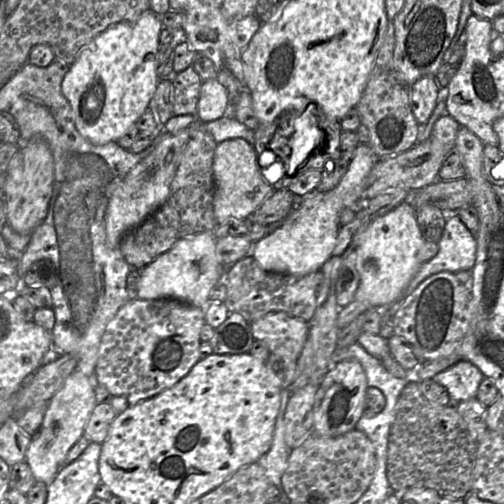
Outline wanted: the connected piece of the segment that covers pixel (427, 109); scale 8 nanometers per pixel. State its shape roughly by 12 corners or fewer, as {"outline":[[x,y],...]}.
{"outline":[[435,75],[410,86],[413,115],[426,124],[436,105]]}

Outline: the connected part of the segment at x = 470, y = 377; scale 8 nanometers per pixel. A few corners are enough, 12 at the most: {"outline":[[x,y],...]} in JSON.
{"outline":[[459,360],[432,379],[450,404],[476,398],[485,376]]}

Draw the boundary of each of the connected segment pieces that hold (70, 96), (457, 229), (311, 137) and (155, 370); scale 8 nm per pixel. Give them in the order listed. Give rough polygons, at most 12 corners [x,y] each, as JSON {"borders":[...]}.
{"borders":[[[161,17],[113,24],[61,90],[78,132],[117,142],[159,81]],[[458,215],[447,218],[438,253],[421,264],[403,298],[429,276],[473,269],[477,241]],[[319,109],[260,123],[254,148],[263,169],[279,157],[295,174],[325,144]],[[130,299],[105,328],[96,381],[129,406],[200,360],[205,310]]]}

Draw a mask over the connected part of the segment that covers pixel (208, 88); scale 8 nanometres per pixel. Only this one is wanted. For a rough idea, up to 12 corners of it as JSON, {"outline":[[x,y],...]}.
{"outline":[[217,79],[202,83],[197,119],[224,116],[228,91]]}

